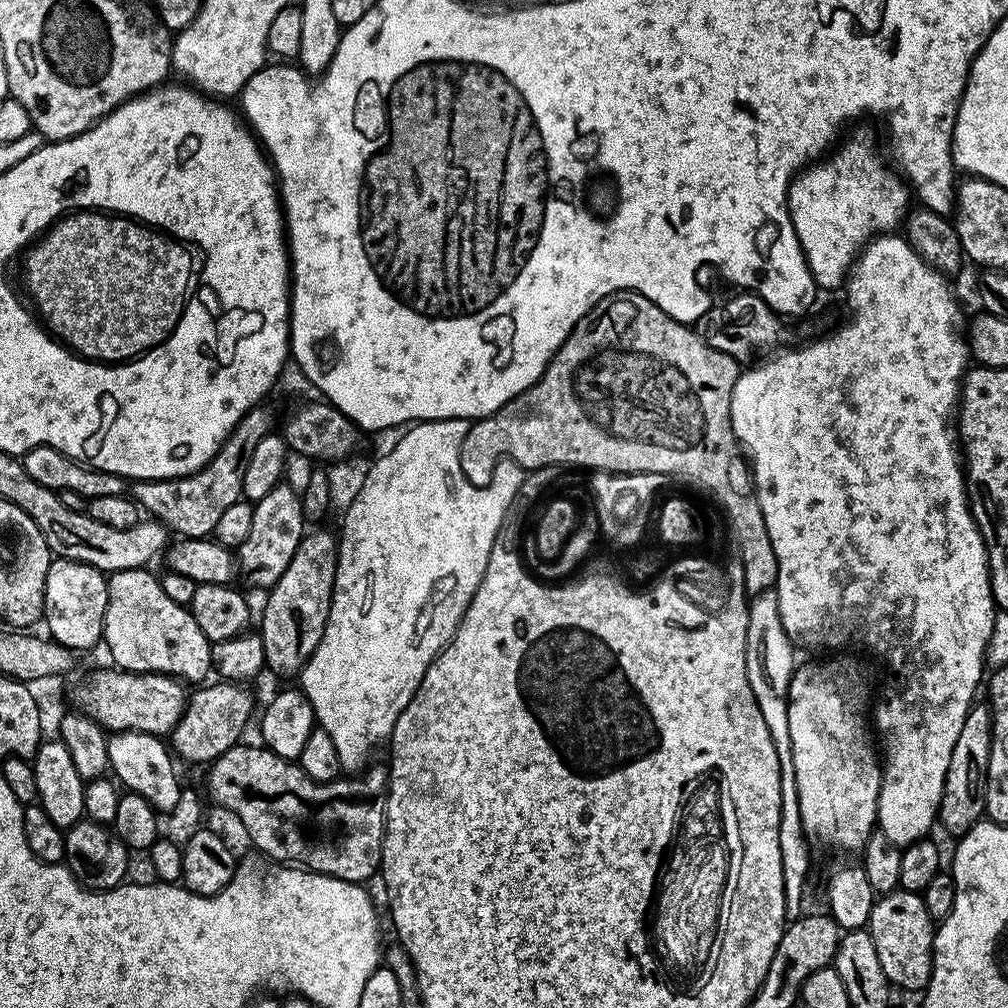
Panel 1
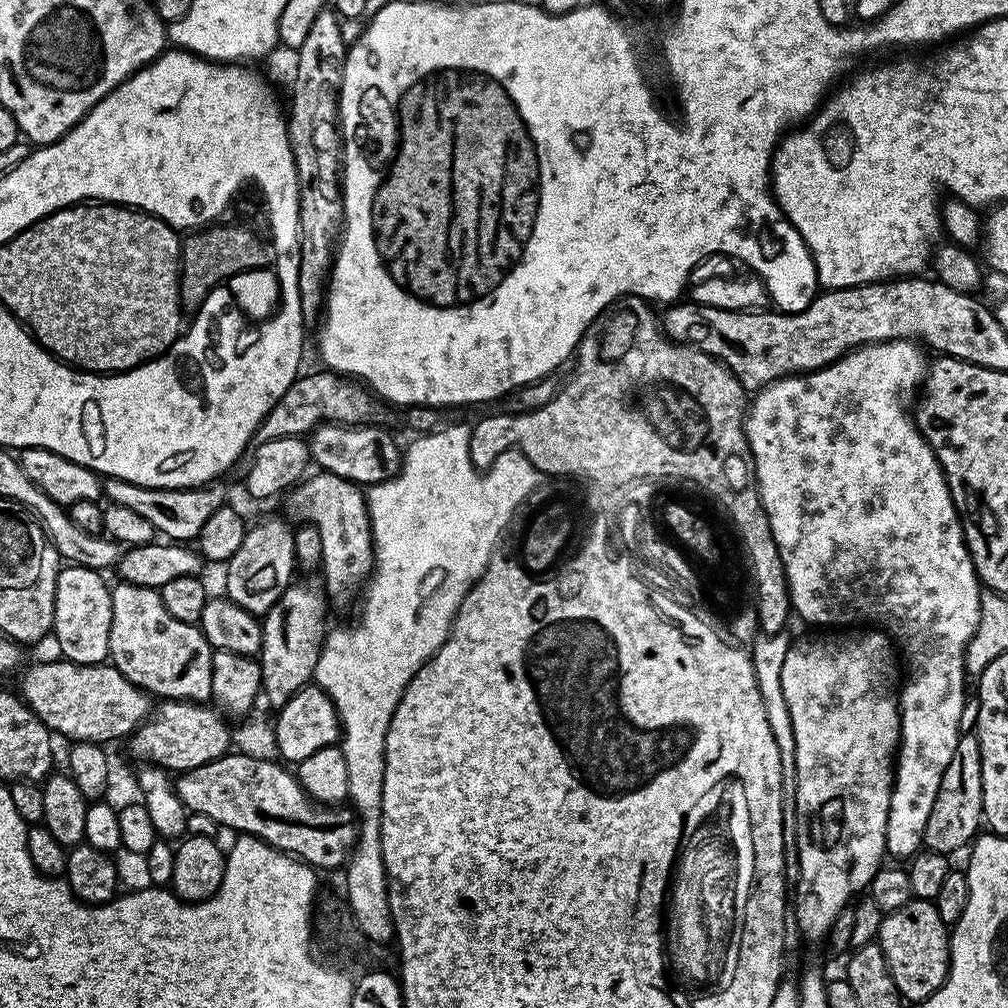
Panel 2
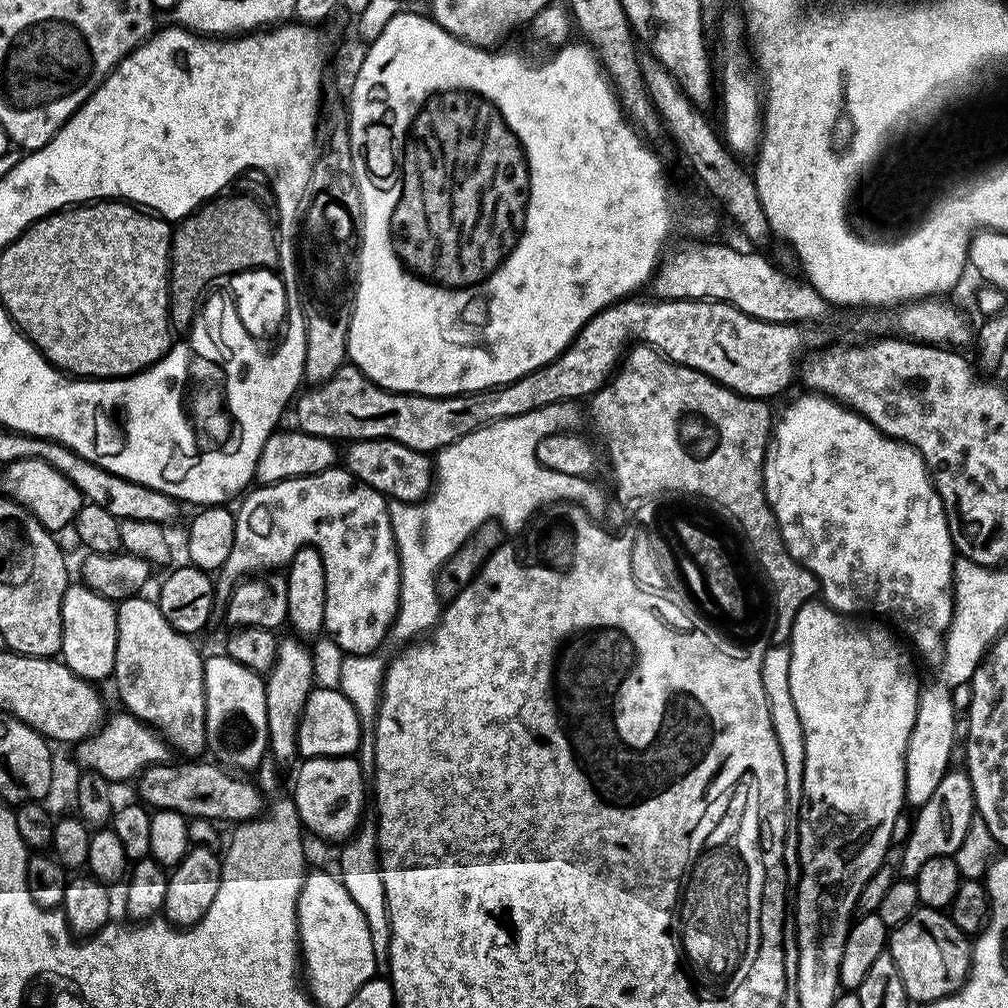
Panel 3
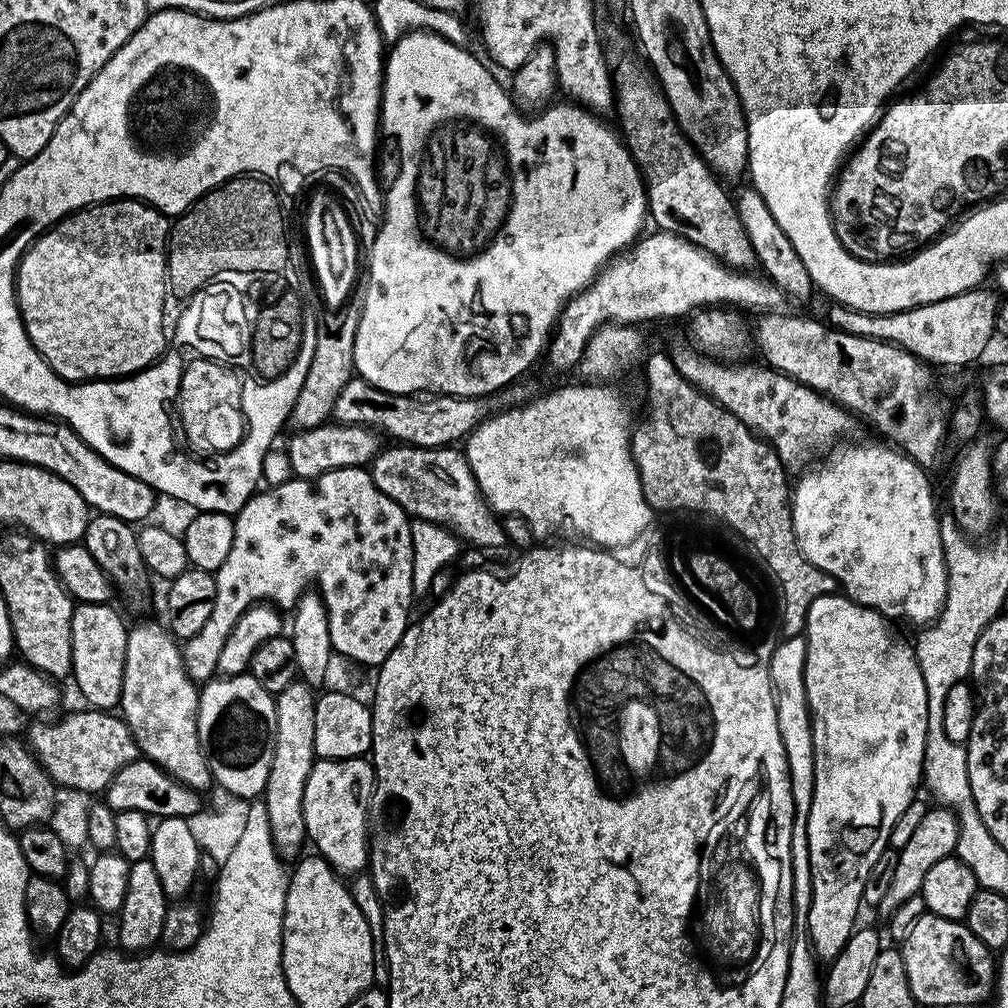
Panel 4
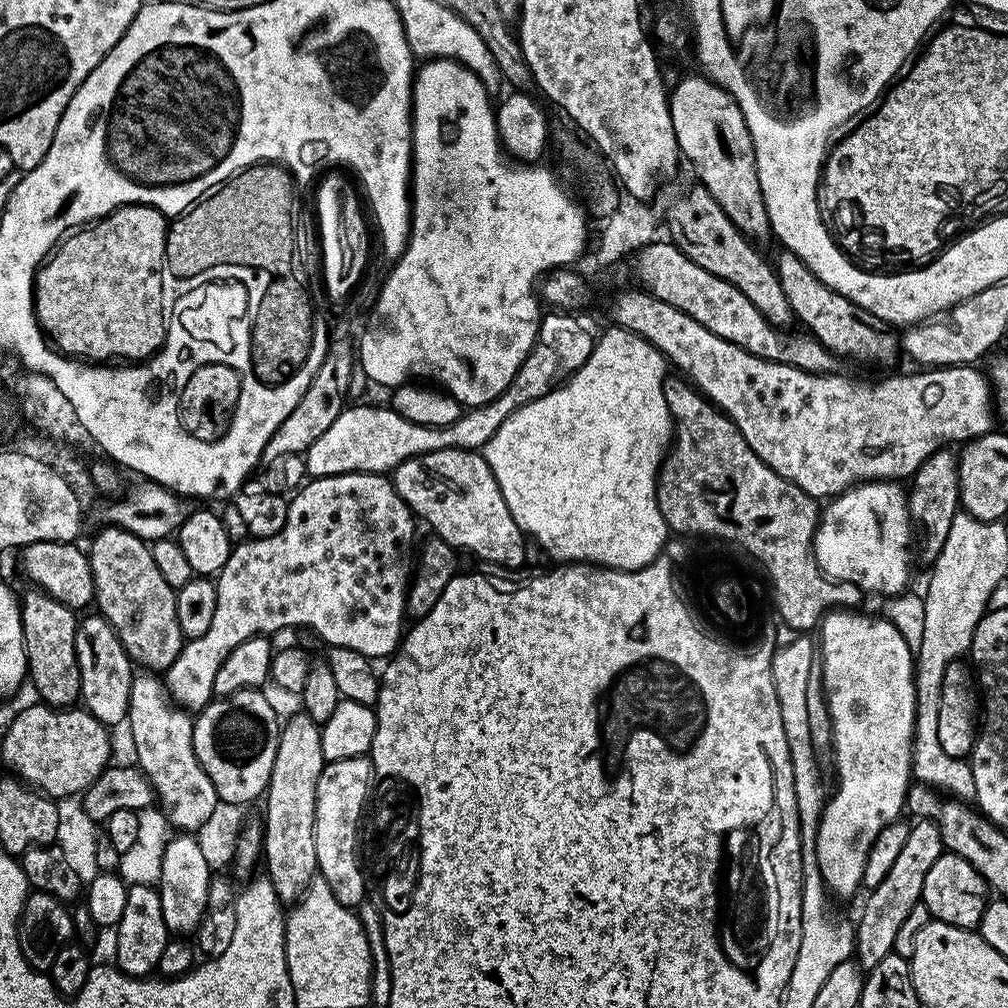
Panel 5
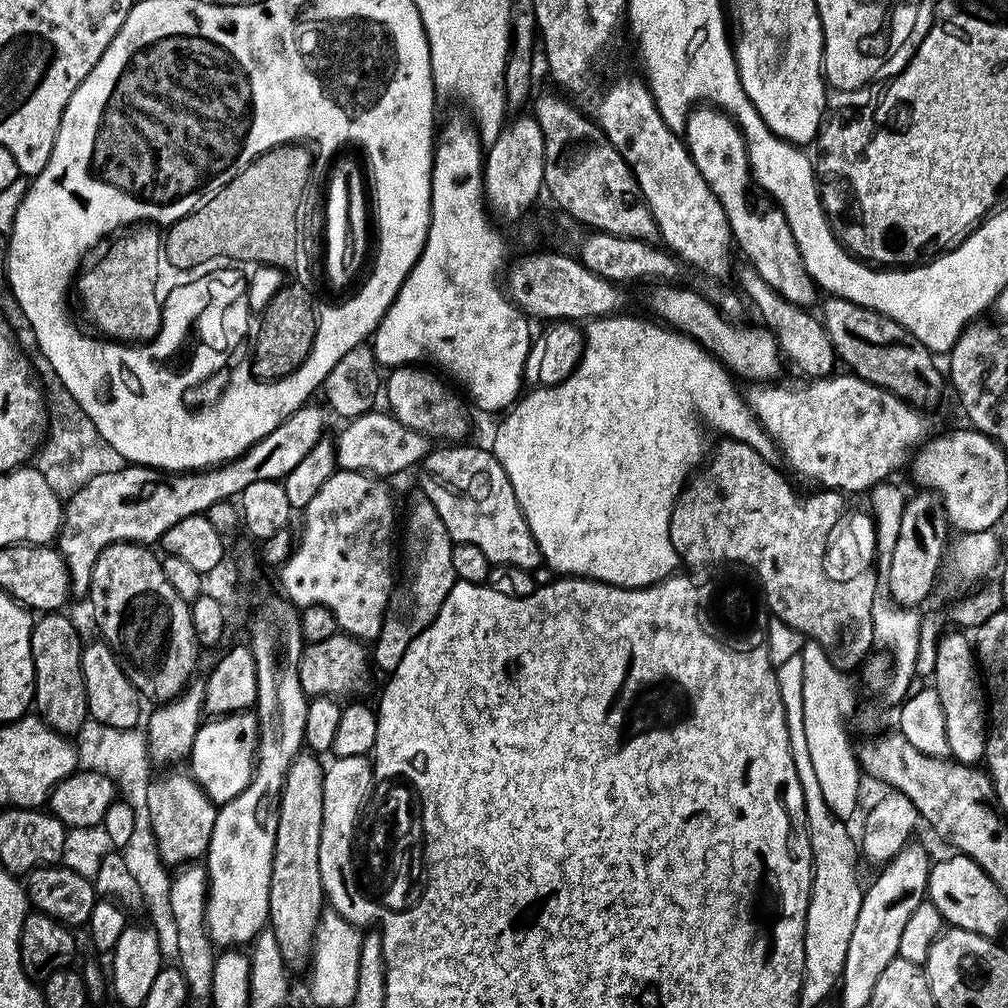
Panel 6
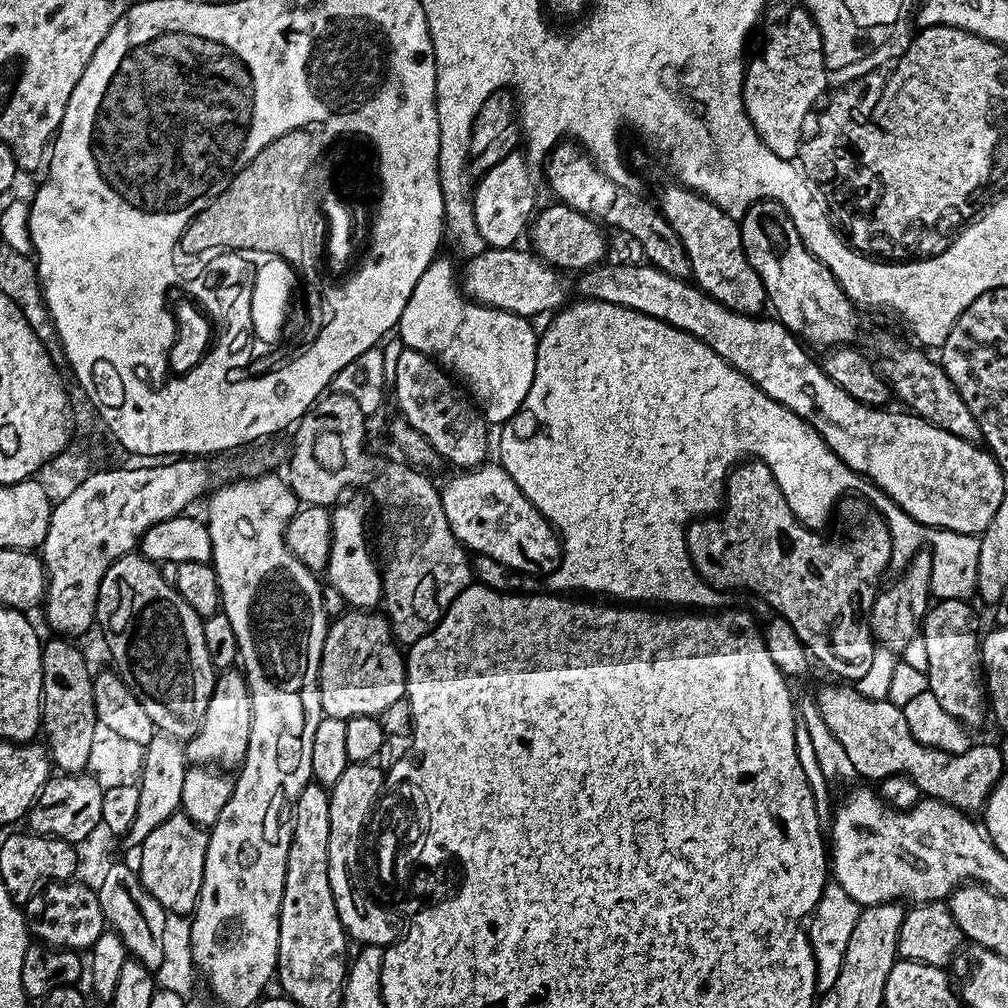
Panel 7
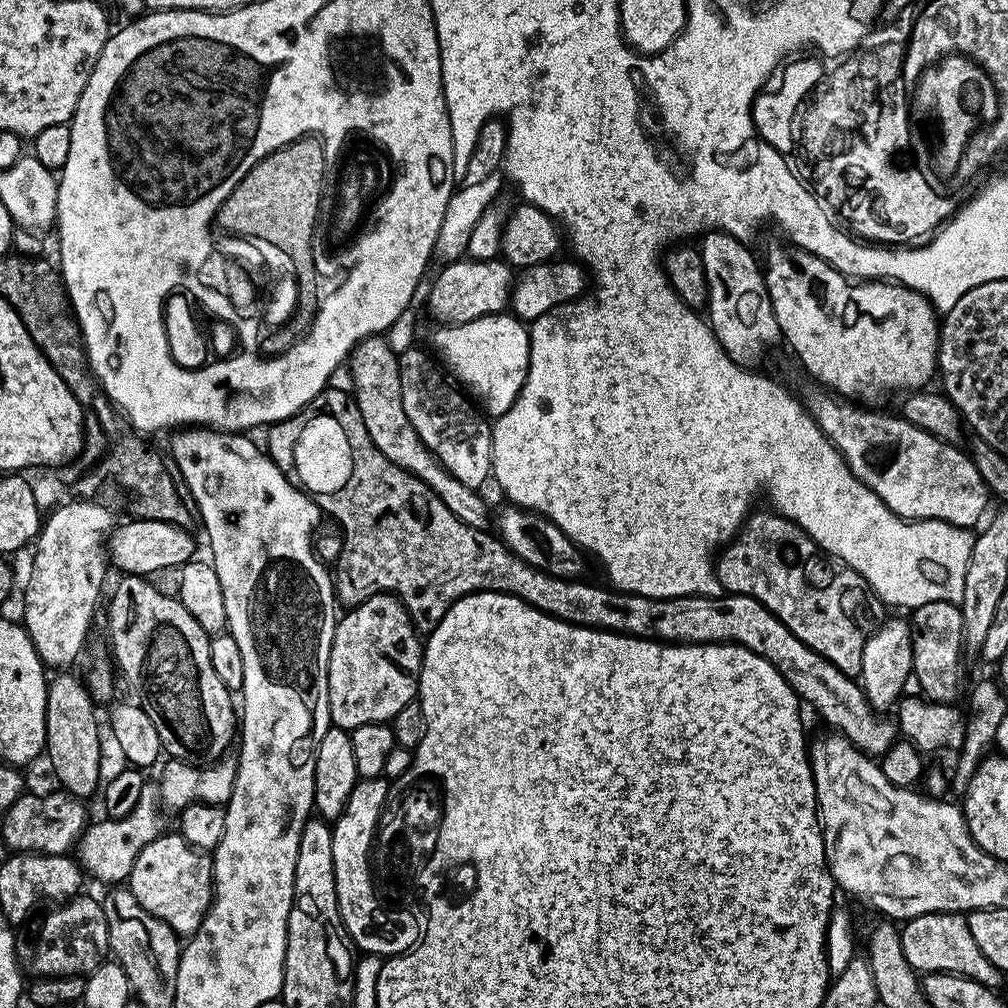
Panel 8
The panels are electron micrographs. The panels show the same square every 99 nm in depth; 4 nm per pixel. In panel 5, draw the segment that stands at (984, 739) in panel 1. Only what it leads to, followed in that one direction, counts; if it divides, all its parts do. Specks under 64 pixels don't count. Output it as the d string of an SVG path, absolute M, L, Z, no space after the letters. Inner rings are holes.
M917 819L908 829L906 846L898 853L898 858L894 861L894 866L890 866L890 872L878 886L867 893L868 901L864 904L864 909L860 912L860 920L855 921L856 925L856 950L855 959L861 969L867 970L878 966L882 958L893 955L892 947L894 938L898 938L898 930L902 926L902 921L914 906L921 903L924 894L924 883L926 873L934 862L945 851L944 843L936 830L936 825L931 820Z

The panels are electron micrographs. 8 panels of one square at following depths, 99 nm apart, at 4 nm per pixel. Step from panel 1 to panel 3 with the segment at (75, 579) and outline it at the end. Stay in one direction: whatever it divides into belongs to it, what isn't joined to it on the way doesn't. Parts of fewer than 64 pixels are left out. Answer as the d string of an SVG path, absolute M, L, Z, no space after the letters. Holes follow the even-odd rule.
M82 582L69 583L62 598L62 646L59 655L67 668L74 670L78 678L89 682L109 679L114 670L114 658L118 650L117 605L102 598Z

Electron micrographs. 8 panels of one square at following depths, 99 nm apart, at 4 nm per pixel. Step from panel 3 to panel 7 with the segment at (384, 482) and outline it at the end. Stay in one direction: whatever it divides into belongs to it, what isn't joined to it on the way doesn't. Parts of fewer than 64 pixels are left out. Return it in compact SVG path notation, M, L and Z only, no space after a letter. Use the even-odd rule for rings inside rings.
M488 462L479 468L454 474L456 475L448 479L444 486L441 485L438 498L443 503L443 512L450 522L451 532L464 547L473 553L486 554L494 561L518 572L540 574L540 577L546 578L557 571L563 552L559 535L545 516L522 494L521 488L510 478L503 465Z

